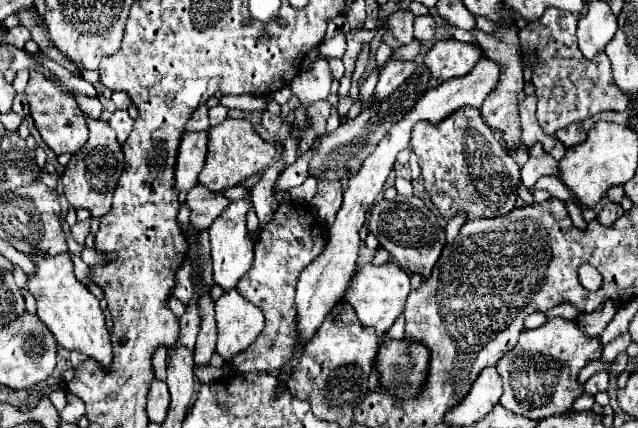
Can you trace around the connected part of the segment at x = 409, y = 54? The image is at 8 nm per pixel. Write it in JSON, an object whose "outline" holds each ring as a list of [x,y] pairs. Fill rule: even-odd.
{"outline":[[[414,38],[414,40],[409,45],[404,45],[394,51],[390,58],[395,60],[408,60],[413,61],[420,50],[420,41]]]}

